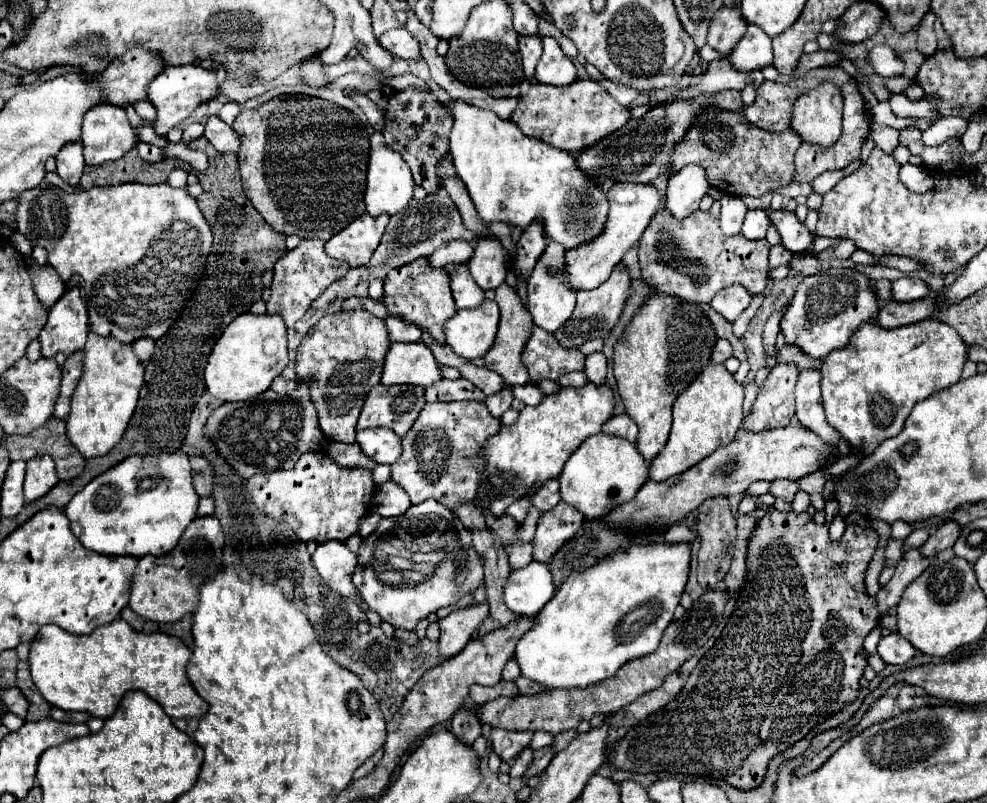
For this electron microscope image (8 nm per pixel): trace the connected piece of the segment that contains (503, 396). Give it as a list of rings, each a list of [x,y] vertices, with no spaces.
[[[506,386],[506,388],[504,388],[504,390],[500,390],[498,394],[488,396],[484,404],[486,404],[488,412],[490,412],[494,418],[498,418],[498,420],[500,420],[500,416],[510,408],[512,400],[514,400],[514,396],[512,396],[512,388],[510,388],[510,386]]]

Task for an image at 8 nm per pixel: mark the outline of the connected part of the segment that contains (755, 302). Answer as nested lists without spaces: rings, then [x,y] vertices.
[[[768,276],[766,279],[766,288],[764,292],[762,294],[759,294],[758,296],[755,296],[755,298],[752,299],[748,308],[745,309],[733,322],[732,328],[733,333],[736,337],[743,337],[751,319],[754,317],[756,311],[761,306],[762,302],[764,301],[764,298],[766,298],[766,296],[768,296],[768,294],[770,294],[770,292],[772,291],[773,285],[774,281]]]

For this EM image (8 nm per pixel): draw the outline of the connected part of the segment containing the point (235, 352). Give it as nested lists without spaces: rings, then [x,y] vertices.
[[[250,312],[234,318],[214,344],[204,376],[208,392],[222,402],[248,400],[266,392],[272,380],[286,368],[288,348],[286,348],[286,324],[282,316],[262,314],[254,316]]]

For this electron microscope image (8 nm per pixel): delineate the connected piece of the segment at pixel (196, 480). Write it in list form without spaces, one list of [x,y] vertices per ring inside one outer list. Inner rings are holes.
[[[190,456],[190,466],[192,466],[192,484],[198,496],[210,496],[212,494],[212,468],[202,456]]]

